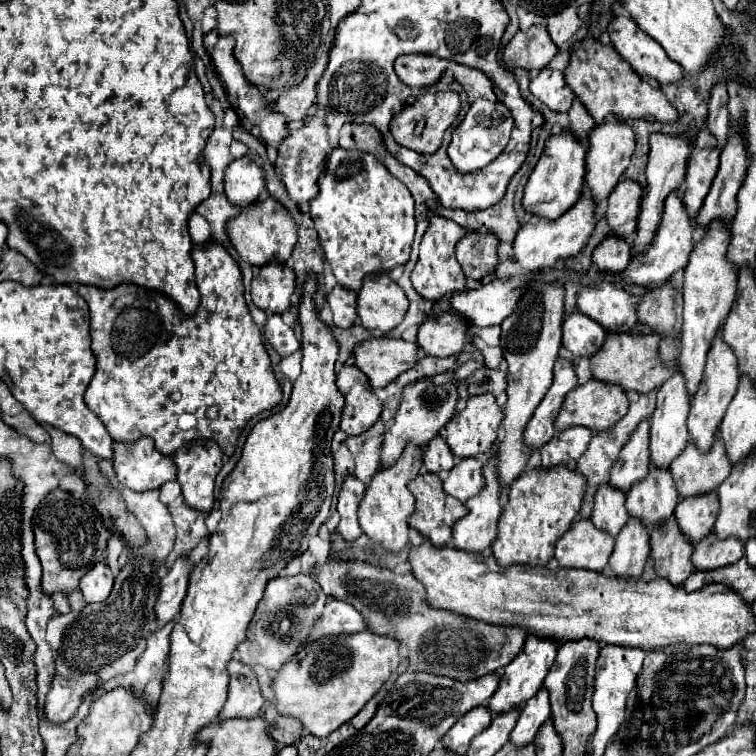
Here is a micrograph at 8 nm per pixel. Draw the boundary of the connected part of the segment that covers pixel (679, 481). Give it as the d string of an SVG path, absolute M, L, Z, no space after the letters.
M715 439L715 447L711 447L707 455L703 455L695 443L689 441L683 449L683 455L679 455L669 469L679 495L691 497L719 487L731 473L731 461L727 459L721 439Z

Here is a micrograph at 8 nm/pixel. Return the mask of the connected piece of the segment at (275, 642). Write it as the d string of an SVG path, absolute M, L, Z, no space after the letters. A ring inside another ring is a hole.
M295 575L295 577L275 577L267 583L265 595L257 605L257 611L249 625L247 641L257 651L239 651L241 661L247 665L263 665L265 669L281 669L283 663L291 661L303 645L309 641L311 627L315 619L323 613L327 595L319 587L313 575ZM283 611L283 621L277 615Z

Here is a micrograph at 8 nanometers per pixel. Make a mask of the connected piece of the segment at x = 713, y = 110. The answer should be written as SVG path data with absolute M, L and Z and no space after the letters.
M719 79L715 83L715 87L711 89L707 129L717 137L719 147L723 147L727 143L727 135L729 135L729 109L727 109L727 87L725 87L723 79Z

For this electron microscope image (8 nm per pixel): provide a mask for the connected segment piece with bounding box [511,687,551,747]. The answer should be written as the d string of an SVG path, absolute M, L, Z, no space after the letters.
M541 687L535 697L531 697L525 707L521 709L521 717L511 731L511 741L517 743L517 747L523 747L531 743L539 731L539 727L551 717L551 705L549 705L549 691Z

